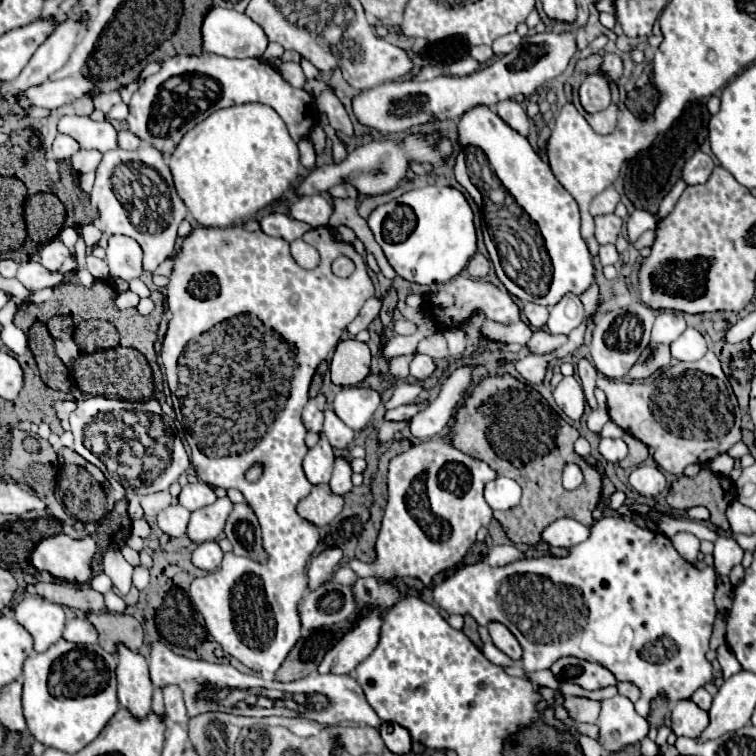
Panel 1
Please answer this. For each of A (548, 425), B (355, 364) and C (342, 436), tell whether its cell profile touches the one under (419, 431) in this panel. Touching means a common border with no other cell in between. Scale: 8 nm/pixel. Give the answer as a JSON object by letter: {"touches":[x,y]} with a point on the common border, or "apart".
{"A":{"touches":[455,411]},"B":"apart","C":"apart"}

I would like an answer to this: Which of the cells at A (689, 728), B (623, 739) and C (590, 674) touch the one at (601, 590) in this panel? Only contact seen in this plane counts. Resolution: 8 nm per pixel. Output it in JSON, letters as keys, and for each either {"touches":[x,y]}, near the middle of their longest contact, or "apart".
{"A":{"touches":[680,699]},"B":{"touches":[637,712]},"C":{"touches":[588,660]}}

